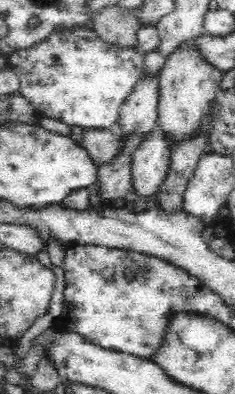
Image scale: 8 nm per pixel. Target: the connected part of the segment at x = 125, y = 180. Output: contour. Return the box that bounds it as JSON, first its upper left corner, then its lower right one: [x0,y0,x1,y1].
[97,135,142,206]

